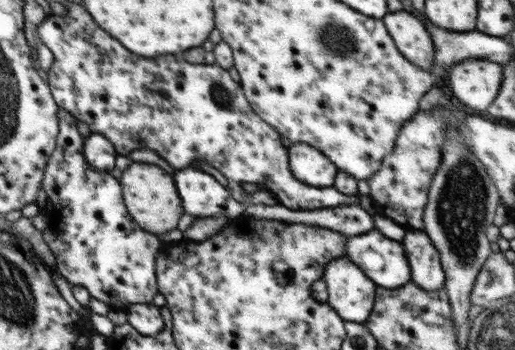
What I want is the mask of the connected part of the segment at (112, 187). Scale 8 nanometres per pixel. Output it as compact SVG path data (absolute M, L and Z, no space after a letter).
M62 108L57 111L59 121L59 134L56 139L55 150L49 157L44 169L41 186L47 193L48 201L55 207L65 209L51 209L51 213L57 219L57 223L67 223L61 227L55 227L57 237L75 239L75 241L49 241L46 240L50 250L57 260L57 272L62 274L71 286L85 287L91 296L103 301L108 309L115 311L127 311L132 304L151 304L154 297L159 294L156 280L156 259L162 242L157 235L141 230L129 215L122 196L120 180L111 173L95 171L89 168L83 147L85 138L79 134L78 120Z

